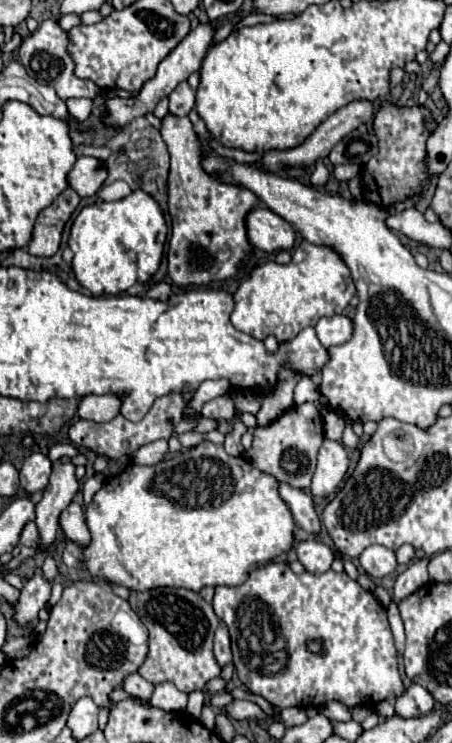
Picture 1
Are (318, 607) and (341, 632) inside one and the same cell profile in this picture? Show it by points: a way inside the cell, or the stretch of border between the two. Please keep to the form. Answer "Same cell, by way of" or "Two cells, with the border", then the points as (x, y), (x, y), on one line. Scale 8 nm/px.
Same cell, by way of (329, 632)

